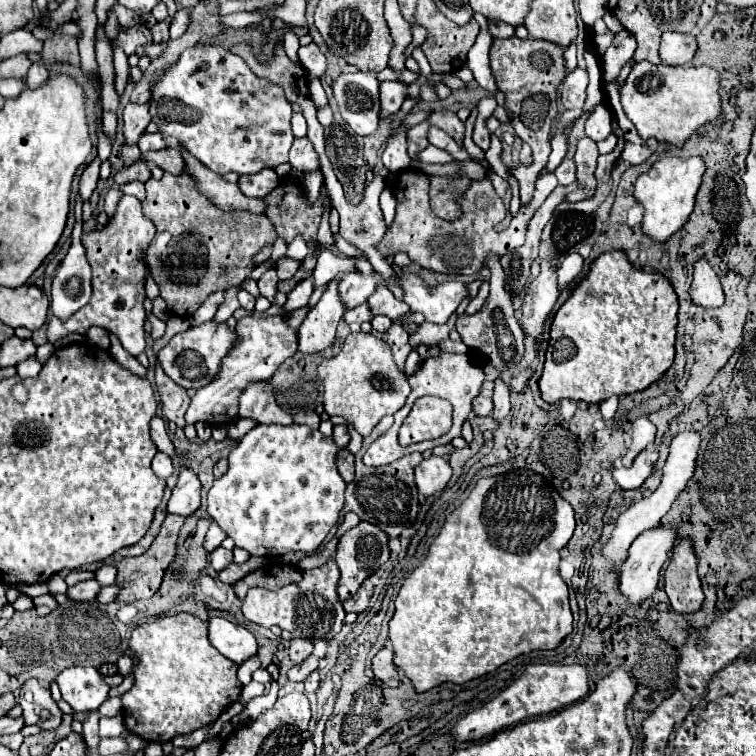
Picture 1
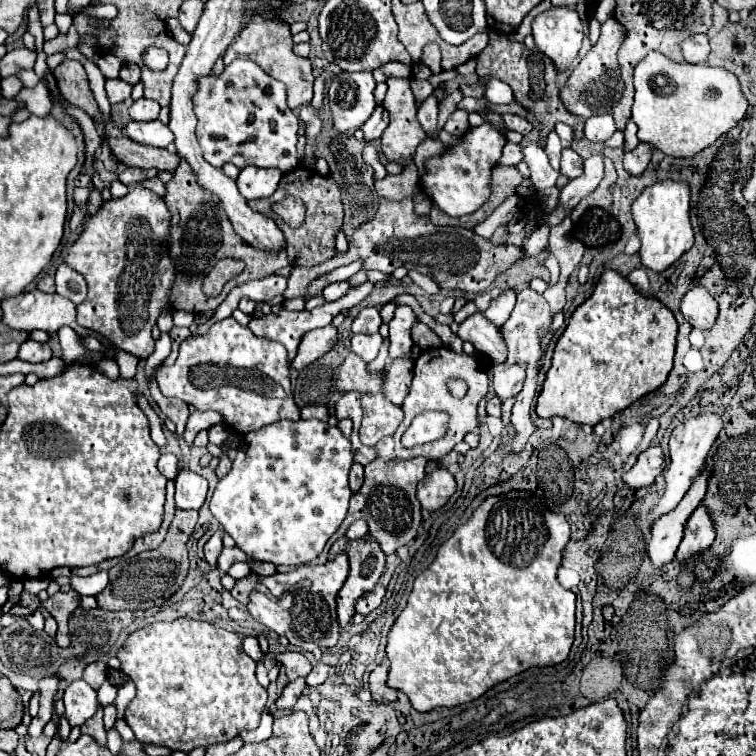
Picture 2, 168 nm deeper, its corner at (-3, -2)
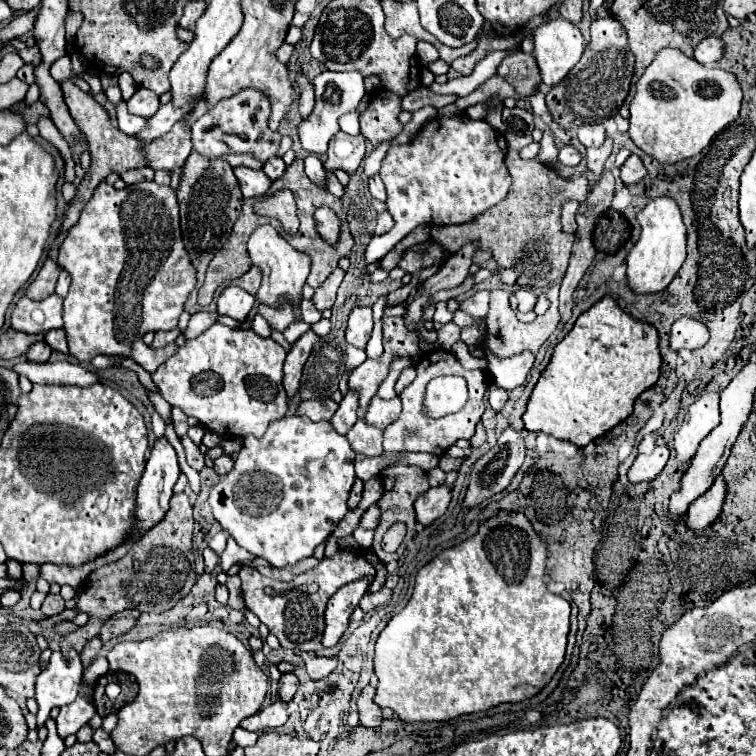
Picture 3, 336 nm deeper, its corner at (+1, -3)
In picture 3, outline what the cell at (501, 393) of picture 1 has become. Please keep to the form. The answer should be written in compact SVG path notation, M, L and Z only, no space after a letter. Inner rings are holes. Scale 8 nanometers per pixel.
M489 352L485 356L491 364L491 374L495 376L495 384L507 392L513 392L515 388L525 384L527 374L535 362L533 352L521 352L513 358L493 358Z

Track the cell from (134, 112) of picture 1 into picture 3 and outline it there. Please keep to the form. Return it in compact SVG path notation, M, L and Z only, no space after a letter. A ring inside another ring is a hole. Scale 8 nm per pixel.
M137 88L137 92L127 102L127 106L129 106L131 114L137 114L137 116L143 116L143 118L151 118L159 108L159 96L155 92L145 90L145 88Z

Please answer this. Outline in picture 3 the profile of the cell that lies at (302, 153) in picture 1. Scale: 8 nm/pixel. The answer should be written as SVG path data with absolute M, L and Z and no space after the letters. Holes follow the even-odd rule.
M303 74L303 76L295 76L295 82L299 86L299 112L301 116L309 116L315 106L315 94L313 94L311 80Z

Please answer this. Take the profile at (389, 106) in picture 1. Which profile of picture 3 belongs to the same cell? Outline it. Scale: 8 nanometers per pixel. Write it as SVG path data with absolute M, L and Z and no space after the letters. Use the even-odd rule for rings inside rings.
M337 132L329 142L325 168L331 172L345 170L347 174L353 174L359 168L363 156L365 156L363 136L349 136L345 132Z

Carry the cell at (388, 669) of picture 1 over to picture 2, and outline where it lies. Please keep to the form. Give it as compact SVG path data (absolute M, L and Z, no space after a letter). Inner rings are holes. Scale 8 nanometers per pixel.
M383 661L381 665L375 667L373 671L373 679L371 679L371 693L373 693L373 699L375 701L395 701L397 699L397 689L389 687L387 685L387 673L389 673L389 667L387 667L387 661Z

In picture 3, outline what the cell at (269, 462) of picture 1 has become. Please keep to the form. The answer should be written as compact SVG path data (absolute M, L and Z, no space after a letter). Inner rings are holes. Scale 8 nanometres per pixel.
M285 416L269 424L261 438L247 436L243 440L233 470L225 474L209 494L213 516L245 550L265 558L275 568L291 566L311 556L315 546L319 546L347 514L347 498L355 482L353 460L355 452L347 438L337 434L331 422L313 422L305 416Z

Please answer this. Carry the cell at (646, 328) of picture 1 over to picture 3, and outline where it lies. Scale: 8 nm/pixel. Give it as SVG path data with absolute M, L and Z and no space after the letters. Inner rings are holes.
M605 296L583 312L573 330L555 346L555 354L521 416L523 424L529 432L545 432L585 448L633 412L637 396L657 382L659 368L657 330L647 322L635 320L611 296Z

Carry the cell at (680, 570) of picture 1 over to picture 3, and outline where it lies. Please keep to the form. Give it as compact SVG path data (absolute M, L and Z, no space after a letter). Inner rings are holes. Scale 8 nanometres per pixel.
M717 476L713 486L689 506L687 526L691 530L701 530L701 528L713 524L723 508L723 500L725 500L725 480L721 480L721 476Z

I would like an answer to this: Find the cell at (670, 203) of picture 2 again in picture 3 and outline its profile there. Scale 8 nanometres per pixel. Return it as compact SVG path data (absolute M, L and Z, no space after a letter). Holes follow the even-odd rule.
M655 198L637 214L637 222L641 224L641 240L625 258L627 286L635 294L663 292L685 262L685 224L679 206L673 198Z

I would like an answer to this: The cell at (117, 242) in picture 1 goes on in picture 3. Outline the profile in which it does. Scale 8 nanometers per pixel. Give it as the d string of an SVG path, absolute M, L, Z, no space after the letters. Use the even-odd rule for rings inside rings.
M153 180L115 190L111 184L101 182L83 206L77 224L69 228L59 248L57 262L71 274L71 288L63 302L63 320L71 356L79 362L91 362L97 354L123 354L153 374L163 360L175 354L177 346L153 350L143 342L145 332L177 328L185 300L197 282L197 270L193 268L181 240L179 204L171 186Z

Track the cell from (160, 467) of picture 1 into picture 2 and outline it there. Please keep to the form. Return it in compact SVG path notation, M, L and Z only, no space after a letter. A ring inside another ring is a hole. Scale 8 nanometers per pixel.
M169 453L161 455L157 467L159 467L161 475L165 475L167 479L175 479L177 477L177 457L175 455L169 455Z

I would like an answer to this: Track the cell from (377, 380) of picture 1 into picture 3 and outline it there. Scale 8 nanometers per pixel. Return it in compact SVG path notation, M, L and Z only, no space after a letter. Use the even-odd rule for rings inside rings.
M357 420L357 424L347 432L347 440L351 448L365 456L381 456L383 454L383 432L377 428L369 428L365 420Z

